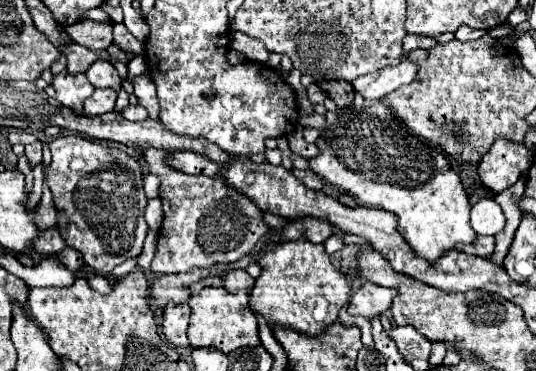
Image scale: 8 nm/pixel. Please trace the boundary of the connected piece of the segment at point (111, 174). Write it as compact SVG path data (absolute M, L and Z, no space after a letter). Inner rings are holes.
M62 136L50 142L52 164L48 168L48 186L60 214L68 218L68 226L58 226L68 246L76 248L84 262L110 274L120 262L140 256L148 232L144 208L148 198L142 188L142 170L128 152L102 146L82 136Z

